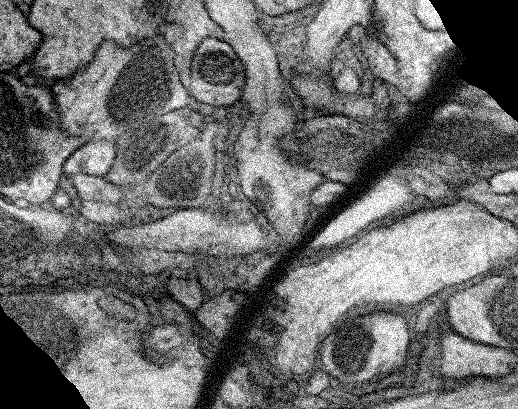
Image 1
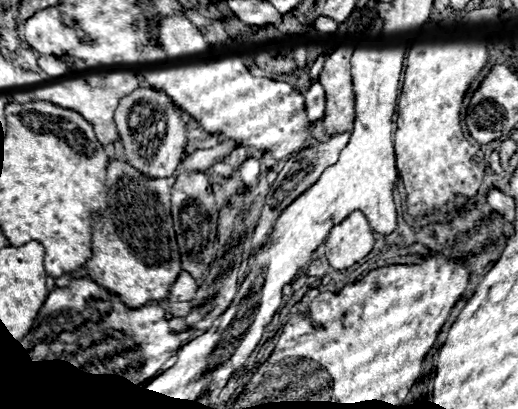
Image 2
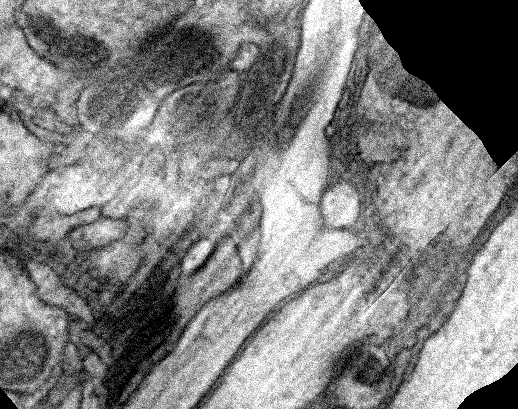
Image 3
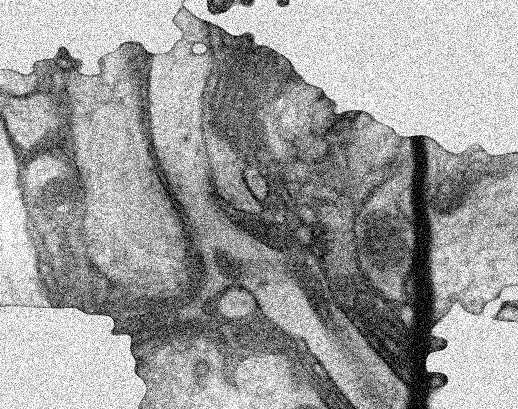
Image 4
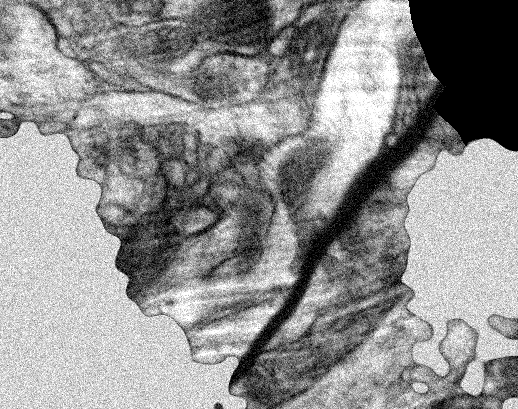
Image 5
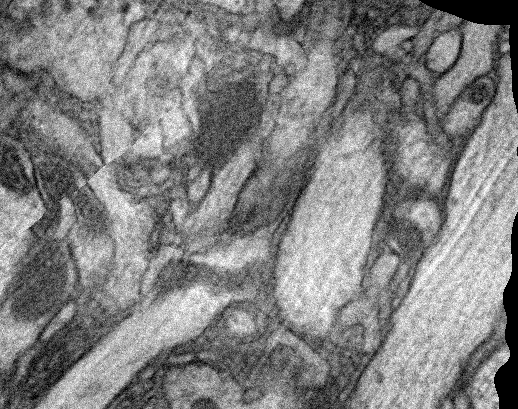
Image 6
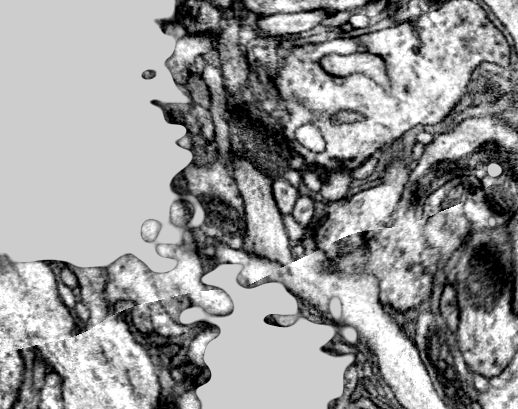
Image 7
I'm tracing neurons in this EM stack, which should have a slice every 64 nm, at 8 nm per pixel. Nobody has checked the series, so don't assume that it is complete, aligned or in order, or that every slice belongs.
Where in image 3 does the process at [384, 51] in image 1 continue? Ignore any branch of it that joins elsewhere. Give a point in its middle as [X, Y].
[52, 291]

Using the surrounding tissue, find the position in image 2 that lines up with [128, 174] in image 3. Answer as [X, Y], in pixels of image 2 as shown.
[212, 97]

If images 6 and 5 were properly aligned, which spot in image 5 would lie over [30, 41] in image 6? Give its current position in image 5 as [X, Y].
[28, 39]

